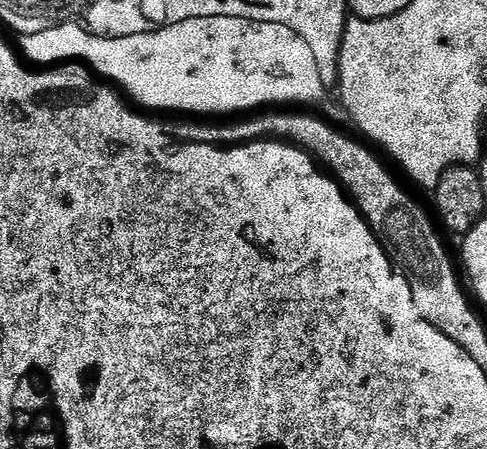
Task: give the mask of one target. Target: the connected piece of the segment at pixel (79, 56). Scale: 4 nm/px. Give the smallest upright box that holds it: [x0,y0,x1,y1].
[19,21,325,113]

